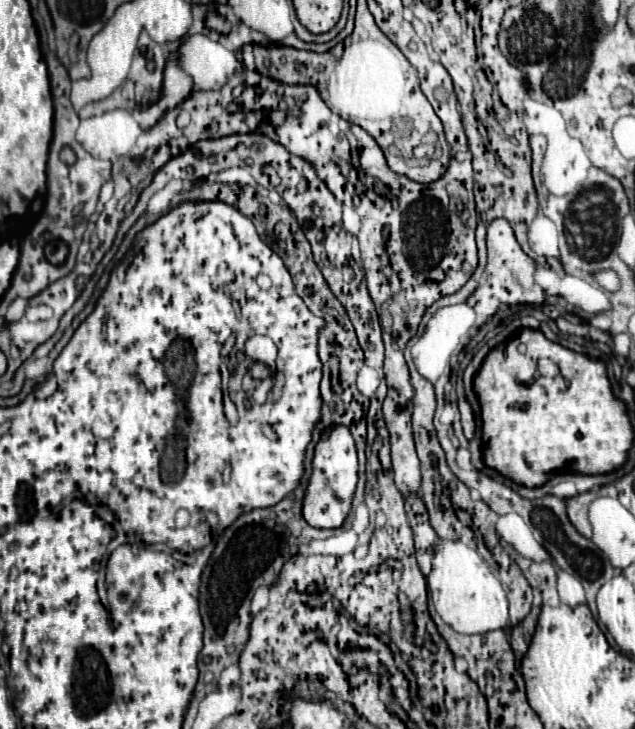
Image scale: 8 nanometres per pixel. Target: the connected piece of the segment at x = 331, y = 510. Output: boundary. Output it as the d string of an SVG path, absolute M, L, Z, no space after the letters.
M334 424L330 428L330 436L316 444L314 460L312 460L312 476L304 494L304 520L314 528L338 528L350 512L354 488L358 482L358 460L356 446L350 430L346 426Z

